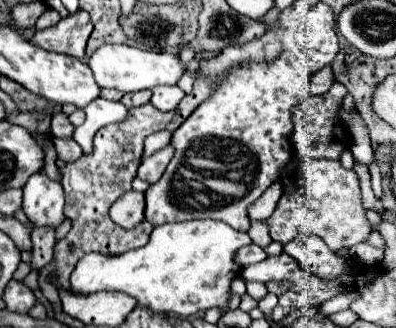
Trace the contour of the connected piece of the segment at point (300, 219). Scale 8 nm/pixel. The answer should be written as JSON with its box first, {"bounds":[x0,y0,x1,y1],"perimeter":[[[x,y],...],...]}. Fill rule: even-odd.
{"bounds":[267,159,371,251],"perimeter":[[[293,159],[281,169],[279,183],[283,187],[283,195],[273,215],[267,219],[273,241],[285,245],[301,233],[313,233],[321,237],[331,251],[349,249],[357,243],[367,241],[371,225],[361,205],[359,179],[353,169],[345,169],[339,161],[329,159]]]}

